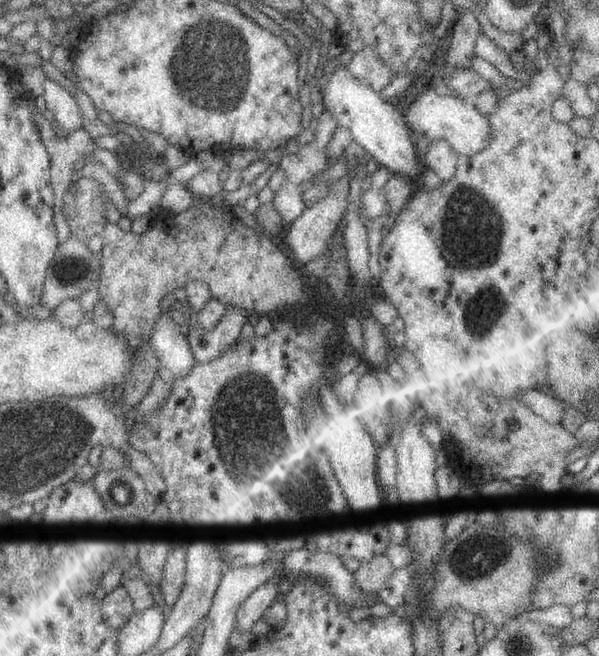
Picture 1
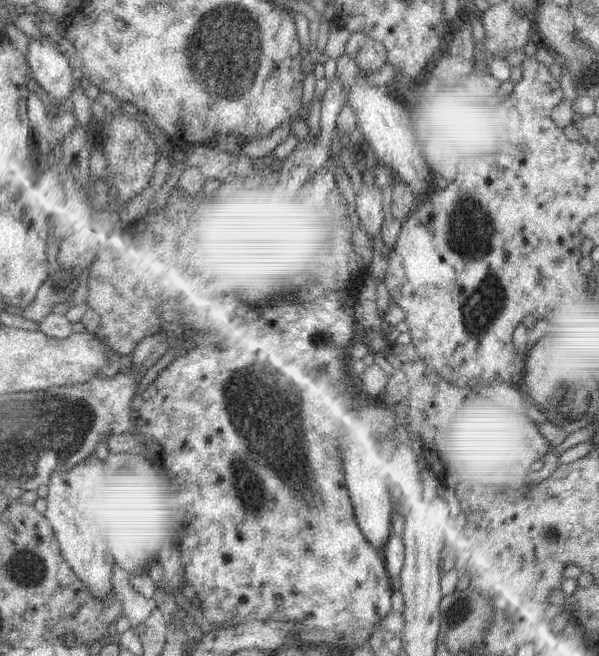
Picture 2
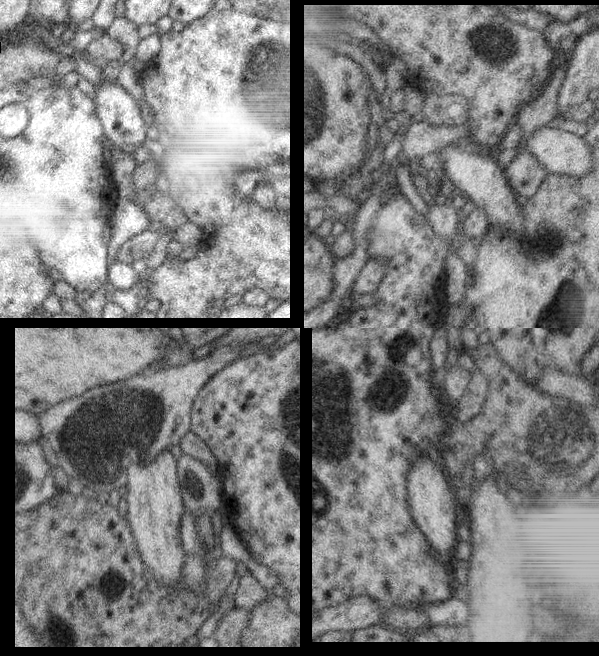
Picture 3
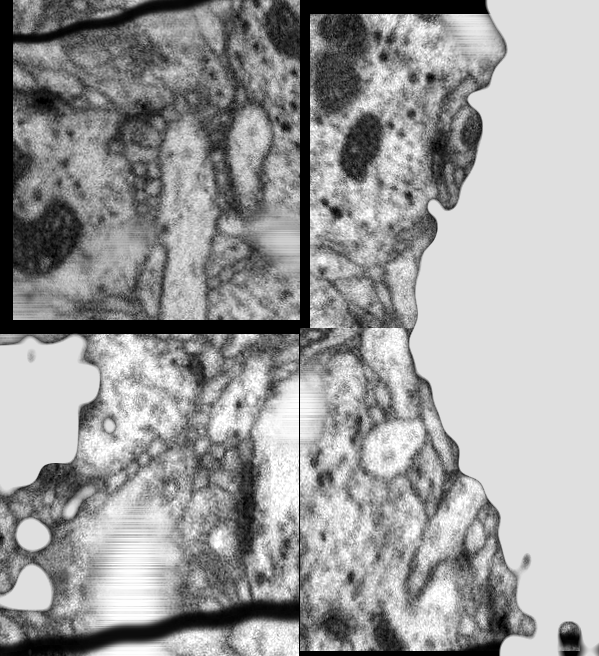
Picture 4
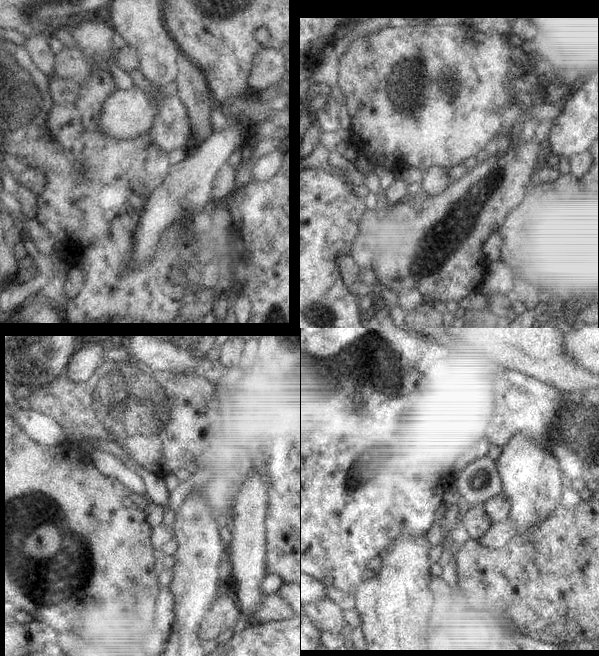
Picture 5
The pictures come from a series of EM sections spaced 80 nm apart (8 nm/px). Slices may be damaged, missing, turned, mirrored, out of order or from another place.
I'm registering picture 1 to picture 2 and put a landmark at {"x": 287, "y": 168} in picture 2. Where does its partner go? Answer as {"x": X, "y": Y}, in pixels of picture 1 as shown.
{"x": 288, "y": 169}

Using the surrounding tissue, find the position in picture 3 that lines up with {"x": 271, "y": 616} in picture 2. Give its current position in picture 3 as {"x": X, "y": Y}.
{"x": 345, "y": 600}

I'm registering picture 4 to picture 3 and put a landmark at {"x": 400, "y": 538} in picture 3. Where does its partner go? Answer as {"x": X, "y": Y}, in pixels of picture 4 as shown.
{"x": 282, "y": 168}

